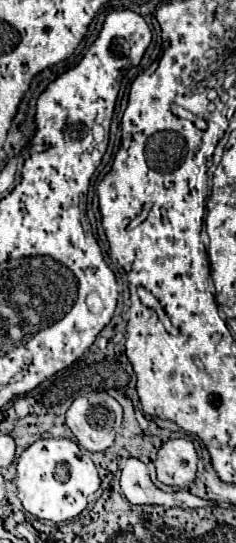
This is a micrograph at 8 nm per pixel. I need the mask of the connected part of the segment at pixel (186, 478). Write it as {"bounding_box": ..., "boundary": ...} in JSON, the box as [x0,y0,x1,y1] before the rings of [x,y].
{"bounding_box":[156,439,198,487],"boundary":[[[170,439],[158,449],[156,475],[172,487],[186,487],[194,481],[198,455],[188,439]]]}

